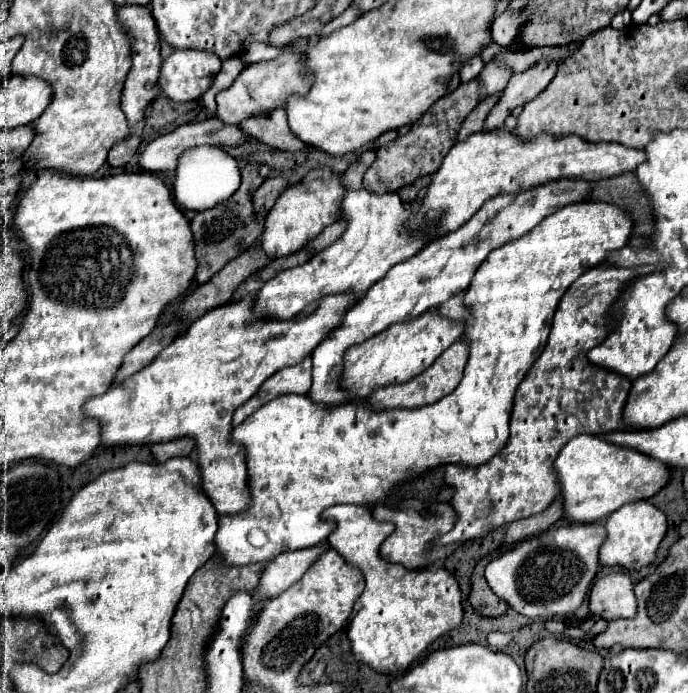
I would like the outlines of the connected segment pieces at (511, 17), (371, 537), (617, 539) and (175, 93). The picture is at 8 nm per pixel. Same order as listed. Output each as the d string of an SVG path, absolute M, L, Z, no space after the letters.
M524 9L520 11L504 11L500 17L494 19L492 27L490 27L490 33L492 33L492 41L502 45L502 47L508 47L514 39L516 39L516 31L518 31L518 25L520 21L526 17L528 13Z
M332 505L324 511L324 517L336 523L330 533L330 547L334 547L348 565L358 567L366 581L364 593L356 601L352 619L346 627L344 637L348 639L348 647L340 645L340 651L378 673L400 677L400 673L404 675L430 643L460 625L464 613L458 581L442 567L408 571L402 565L384 561L378 549L394 531L394 523L374 521L372 511L366 507Z
M634 501L606 519L606 539L600 547L600 567L624 567L628 571L636 571L654 561L656 549L666 533L666 517L660 509L656 509L648 501Z
M176 49L162 61L158 87L172 101L192 101L208 91L222 61L208 51Z

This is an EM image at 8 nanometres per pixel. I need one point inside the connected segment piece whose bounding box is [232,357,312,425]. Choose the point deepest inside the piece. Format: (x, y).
(297, 379)

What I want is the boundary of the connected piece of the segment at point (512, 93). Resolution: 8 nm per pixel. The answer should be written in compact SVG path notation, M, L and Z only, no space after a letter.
M542 59L534 67L530 67L528 71L524 71L520 75L512 75L512 79L508 81L506 89L502 91L498 103L488 113L488 117L484 121L484 131L500 129L504 125L504 119L516 107L526 105L538 93L542 93L546 89L546 85L552 81L552 77L556 75L556 69L558 69L558 63Z

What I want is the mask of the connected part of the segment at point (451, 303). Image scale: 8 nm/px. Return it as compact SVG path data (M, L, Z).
M460 291L460 293L454 295L452 299L440 303L440 305L438 305L438 315L444 315L446 319L460 321L460 323L466 325L466 317L470 315L470 309L464 305L464 297L466 297L466 291Z

